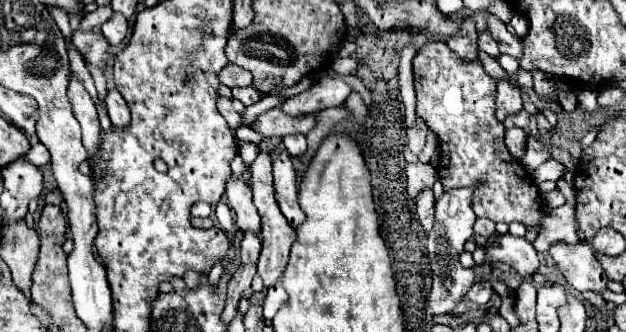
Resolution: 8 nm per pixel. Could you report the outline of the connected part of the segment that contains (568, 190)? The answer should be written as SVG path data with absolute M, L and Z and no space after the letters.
M558 179L556 185L558 185L558 191L566 197L566 203L568 203L570 207L576 207L576 189L574 189L574 185L566 183L564 179Z

